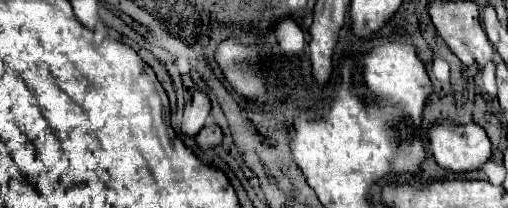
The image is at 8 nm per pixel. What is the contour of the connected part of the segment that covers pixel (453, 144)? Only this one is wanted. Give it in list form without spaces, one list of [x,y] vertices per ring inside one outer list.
[[[474,122],[434,124],[428,132],[428,140],[436,162],[452,172],[478,170],[492,156],[492,142],[486,130]]]

